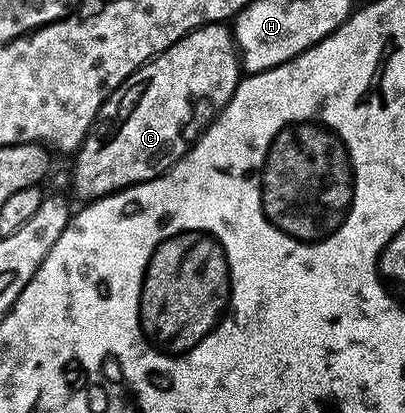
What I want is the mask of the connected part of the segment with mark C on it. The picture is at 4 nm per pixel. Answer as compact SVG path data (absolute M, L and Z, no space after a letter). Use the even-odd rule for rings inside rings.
M227 24L203 25L178 39L178 43L166 47L166 51L135 69L100 106L92 128L74 154L76 162L72 165L72 185L77 195L83 199L106 197L119 189L126 189L165 173L171 165L184 158L192 142L223 111L240 80L240 55L236 38Z

